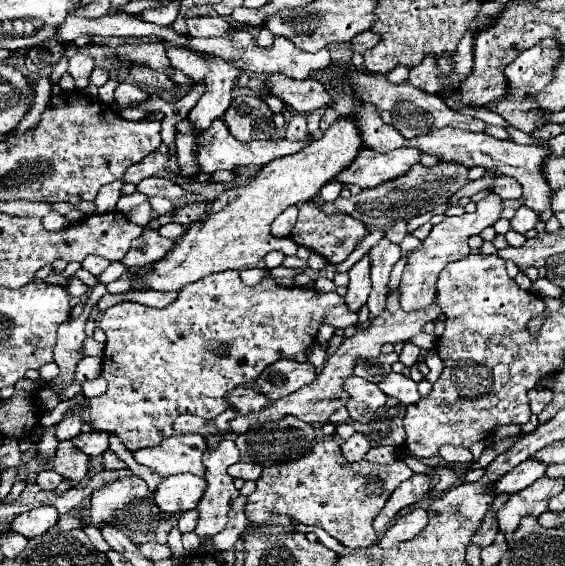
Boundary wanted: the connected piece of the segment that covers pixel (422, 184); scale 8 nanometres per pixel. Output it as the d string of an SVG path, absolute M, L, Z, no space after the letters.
M437 162L431 168L415 164L415 168L411 168L403 176L389 180L389 182L383 182L377 188L367 188L357 196L337 198L335 202L323 202L319 196L313 196L313 202L325 214L341 212L341 214L349 214L349 216L361 220L369 232L387 230L397 220L407 222L413 216L425 214L425 212L437 208L439 204L445 204L451 198L451 194L455 194L461 186L467 184L467 172L469 172L469 168L463 168L461 164L449 164L449 162Z

